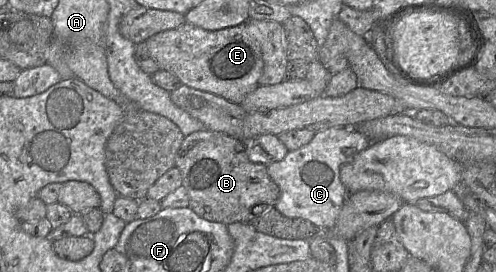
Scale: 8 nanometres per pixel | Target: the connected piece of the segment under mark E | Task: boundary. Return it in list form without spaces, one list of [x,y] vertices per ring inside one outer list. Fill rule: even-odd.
[[[185,22],[149,37],[146,46],[159,69],[174,74],[181,84],[220,96],[239,104],[259,86],[263,71],[260,45],[246,23],[205,30]]]

